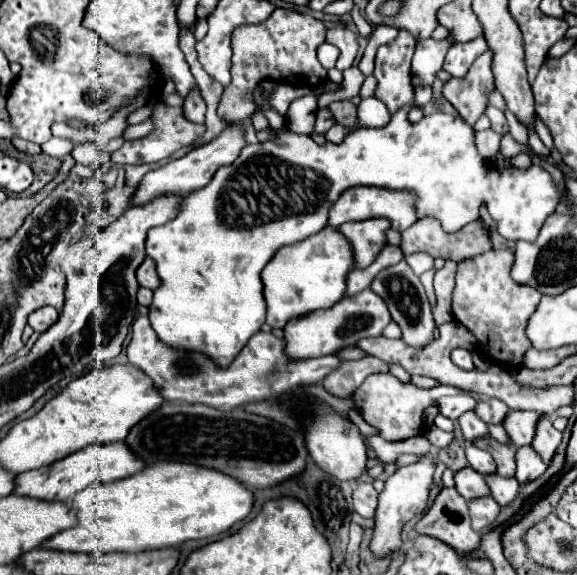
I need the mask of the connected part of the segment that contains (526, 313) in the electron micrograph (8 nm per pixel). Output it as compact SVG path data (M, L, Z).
M488 250L480 256L460 262L456 272L456 288L452 294L454 318L474 332L480 352L490 362L504 366L518 366L522 354L530 348L530 342L524 336L524 328L526 320L534 314L540 302L538 290L512 282L512 262L514 254L510 250Z

